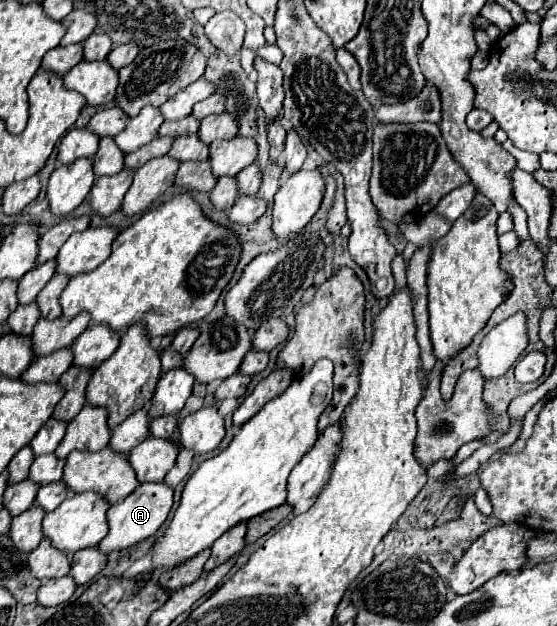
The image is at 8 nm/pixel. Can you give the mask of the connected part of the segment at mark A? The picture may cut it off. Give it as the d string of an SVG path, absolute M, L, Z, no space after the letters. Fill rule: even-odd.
M164 482L158 484L140 484L130 496L126 496L124 500L118 500L116 504L112 504L108 508L108 534L106 538L96 546L102 554L110 554L116 550L126 550L138 542L142 542L148 536L154 536L156 530L164 524L164 520L168 518L168 512L172 508L172 498L174 498L174 490L170 486L166 486Z

